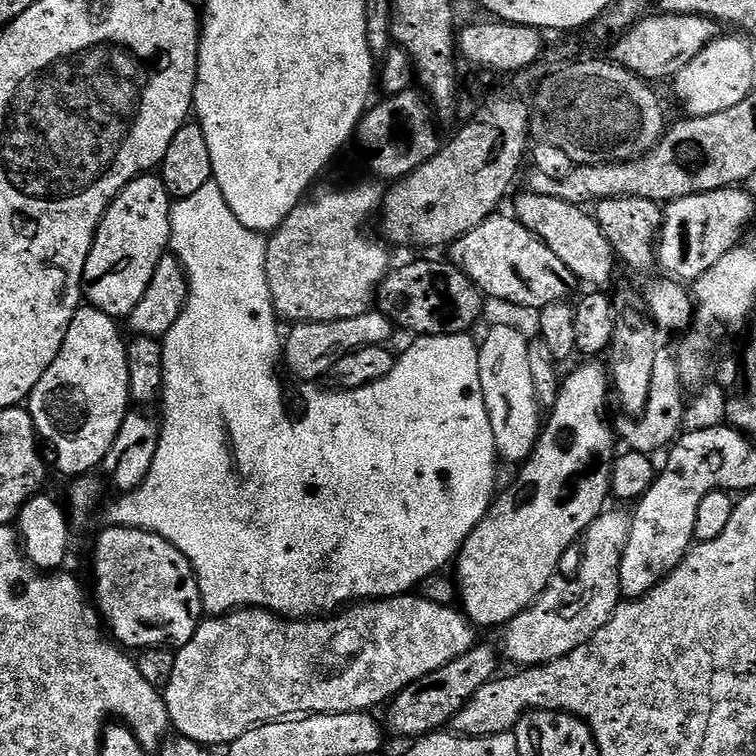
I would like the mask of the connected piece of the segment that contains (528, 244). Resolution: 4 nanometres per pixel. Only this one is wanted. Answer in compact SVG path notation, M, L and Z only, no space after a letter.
M497 214L486 218L482 226L470 230L455 244L451 245L451 263L480 287L485 297L505 300L520 308L539 310L551 304L563 304L568 295L578 287L576 275L526 226L522 226L515 215Z

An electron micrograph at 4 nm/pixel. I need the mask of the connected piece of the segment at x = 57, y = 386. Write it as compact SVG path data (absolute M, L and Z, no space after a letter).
M81 306L70 322L70 330L66 330L66 338L62 342L62 350L58 350L58 358L50 362L50 370L42 374L38 386L34 386L26 401L28 413L34 418L36 435L47 447L48 444L52 447L52 452L56 455L56 468L67 478L87 476L103 465L130 410L128 345L125 337L120 337L120 328L116 324L119 323L102 310Z

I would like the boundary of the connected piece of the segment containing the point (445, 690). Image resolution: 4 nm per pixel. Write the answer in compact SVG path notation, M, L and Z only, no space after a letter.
M478 642L475 647L471 648L466 654L462 654L458 658L454 658L454 662L450 662L446 666L442 666L438 670L434 670L434 674L430 674L429 676L423 676L421 680L416 680L411 684L410 686L406 686L404 689L400 691L400 693L395 696L394 699L387 705L386 711L388 711L388 724L390 727L393 728L394 731L397 732L400 736L408 736L407 738L419 738L421 736L426 736L430 732L438 732L441 731L446 725L449 725L451 723L451 720L466 704L466 702L474 696L474 694L478 694L478 690L482 690L482 686L486 686L488 683L490 683L492 680L497 679L498 671L496 672L496 667L499 666L501 657L498 655L498 648L496 645L496 648L492 644L484 644L484 642Z

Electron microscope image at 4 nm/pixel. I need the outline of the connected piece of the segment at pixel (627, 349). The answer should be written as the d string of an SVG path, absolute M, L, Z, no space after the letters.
M620 288L617 292L613 291L611 297L614 306L614 338L606 353L607 359L612 359L610 384L614 389L615 399L617 396L621 406L628 411L625 413L639 414L644 411L644 404L648 401L650 378L654 378L654 361L658 359L658 350L662 347L661 333L639 291Z

